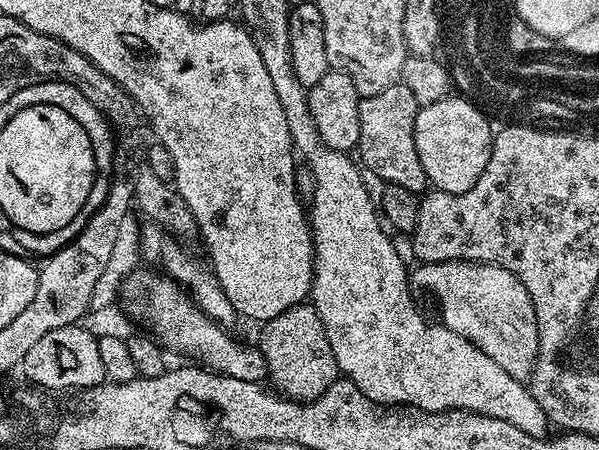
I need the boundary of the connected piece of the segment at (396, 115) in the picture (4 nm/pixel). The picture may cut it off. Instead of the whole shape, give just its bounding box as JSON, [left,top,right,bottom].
[357,80,429,195]

